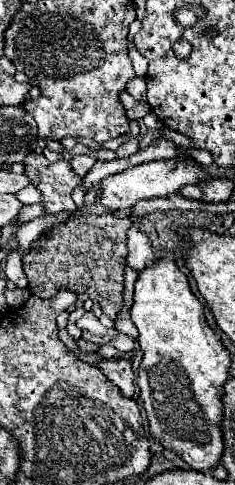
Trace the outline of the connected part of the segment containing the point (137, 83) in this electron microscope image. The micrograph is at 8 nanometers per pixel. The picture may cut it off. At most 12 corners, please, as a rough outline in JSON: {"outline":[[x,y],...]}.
{"outline":[[135,77],[127,83],[127,93],[145,101],[145,79]]}

